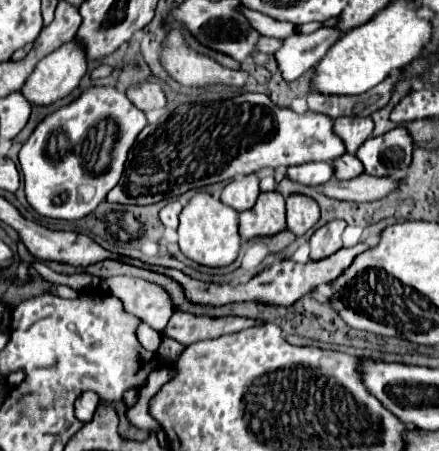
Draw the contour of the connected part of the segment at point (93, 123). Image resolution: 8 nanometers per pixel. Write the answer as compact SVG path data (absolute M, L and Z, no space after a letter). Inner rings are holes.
M92 85L70 105L46 115L20 149L20 169L30 207L44 217L66 221L92 213L120 181L126 155L144 127L144 111L112 85ZM82 187L90 187L92 193L84 195Z

